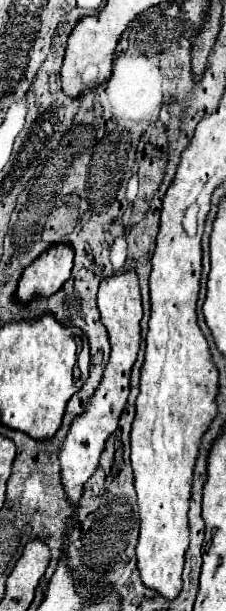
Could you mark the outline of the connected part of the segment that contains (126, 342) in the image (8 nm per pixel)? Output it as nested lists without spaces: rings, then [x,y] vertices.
[[[129,269],[129,271],[121,271],[121,273],[115,273],[115,275],[109,275],[107,279],[103,279],[99,285],[99,293],[97,293],[97,307],[101,313],[101,321],[109,333],[111,357],[109,357],[109,363],[101,377],[101,383],[97,385],[93,397],[85,405],[85,411],[73,419],[71,429],[59,451],[63,487],[65,487],[71,503],[77,503],[81,499],[81,489],[83,489],[85,481],[95,473],[95,469],[99,465],[99,455],[105,447],[105,441],[117,429],[119,417],[127,405],[129,375],[131,375],[131,367],[139,353],[139,343],[141,343],[139,321],[143,317],[137,273],[133,269]]]

